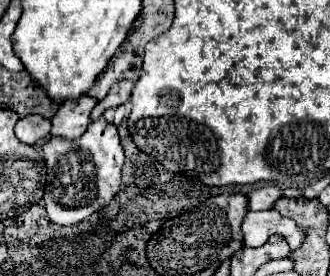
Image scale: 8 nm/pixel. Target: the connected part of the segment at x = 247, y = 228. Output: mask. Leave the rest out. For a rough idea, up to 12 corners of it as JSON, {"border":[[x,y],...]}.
{"border":[[274,209],[248,211],[242,219],[246,247],[282,235],[294,251],[304,229]]}

